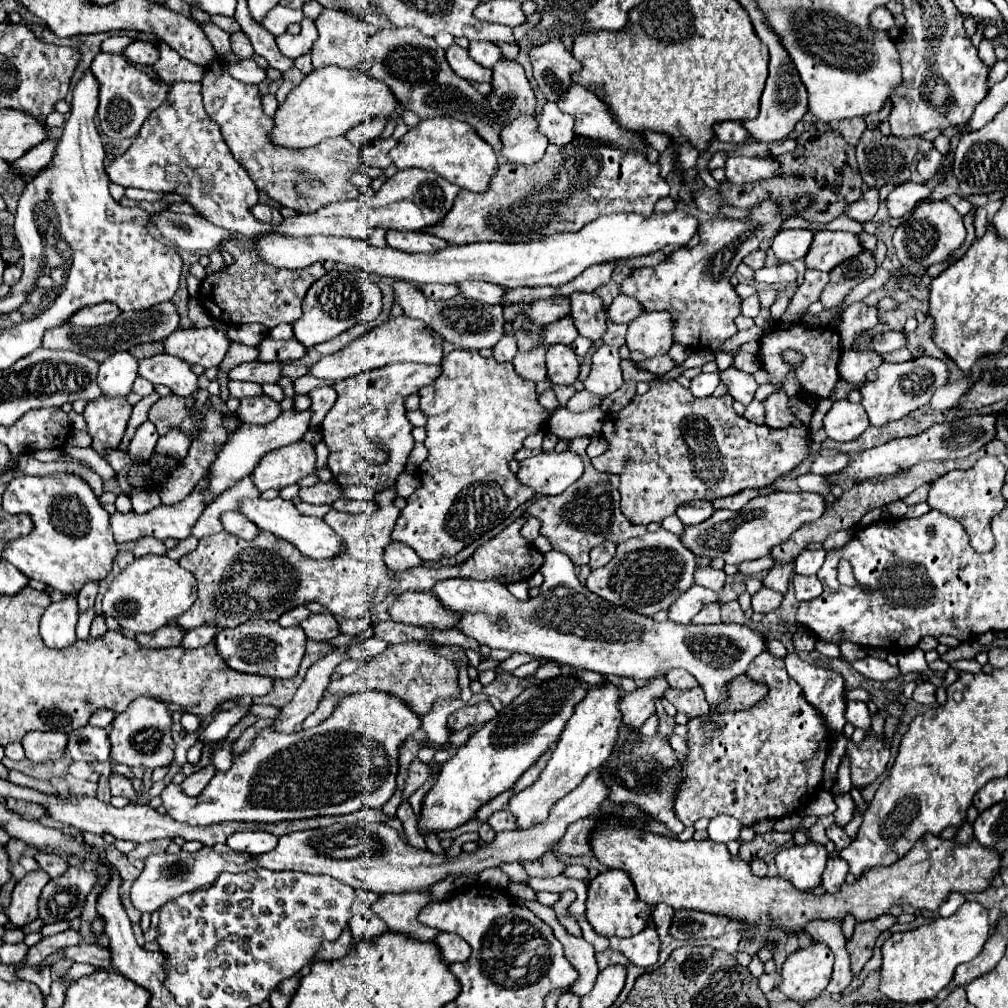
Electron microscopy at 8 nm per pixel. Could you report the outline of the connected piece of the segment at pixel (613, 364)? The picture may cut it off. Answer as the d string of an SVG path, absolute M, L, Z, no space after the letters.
M601 346L591 358L591 372L583 382L585 390L593 396L607 398L621 388L621 356L617 346Z

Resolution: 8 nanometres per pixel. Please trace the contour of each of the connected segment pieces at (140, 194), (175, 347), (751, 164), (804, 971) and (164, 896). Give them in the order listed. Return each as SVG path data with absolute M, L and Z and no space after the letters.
M127 188L125 196L129 200L149 200L149 202L155 202L155 200L161 200L165 196L165 192L153 192L153 190L139 190L139 188Z
M187 328L175 330L169 338L165 338L163 346L167 354L187 364L213 368L219 366L229 350L229 338L213 328Z
M731 156L725 164L727 180L735 184L747 184L747 182L757 182L775 176L779 170L779 162L771 156L767 158L745 158L745 156Z
M811 944L787 956L777 986L793 1002L817 998L829 984L833 972L833 952L825 944Z
M223 844L219 846L203 846L197 854L189 854L189 852L179 852L179 854L151 854L145 858L145 868L143 872L139 874L139 878L133 882L131 886L131 902L133 906L139 910L139 912L155 912L159 910L165 902L181 896L183 892L193 892L195 888L203 888L207 884L213 884L215 882L215 872L219 876L219 872L247 872L247 870L253 870L257 866L265 866L257 860L257 856L251 856L251 854L243 854L237 858L245 858L245 862L241 860L235 860L235 854L229 852L229 860L223 856L225 852L229 852L229 848Z

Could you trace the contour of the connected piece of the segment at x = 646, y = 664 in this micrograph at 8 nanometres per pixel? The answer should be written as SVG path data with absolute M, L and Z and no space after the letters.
M549 550L543 556L543 564L539 570L549 570L549 580L545 578L539 590L537 598L529 598L527 602L519 602L511 596L511 592L505 584L491 580L491 582L479 582L473 578L449 578L435 584L431 590L447 608L453 608L455 612L461 612L461 632L479 640L479 644L485 644L489 648L503 648L509 652L527 652L539 658L547 658L559 664L567 664L573 668L585 668L603 674L605 678L641 678L651 680L657 674L667 674L671 668L685 668L691 672L699 686L705 690L709 706L723 704L727 694L727 684L745 674L751 660L759 654L759 632L745 626L745 624L711 624L711 626L679 626L671 620L655 622L649 616L641 616L637 612L629 612L627 608L613 606L599 596L593 596L575 576L573 562L569 556L557 550Z

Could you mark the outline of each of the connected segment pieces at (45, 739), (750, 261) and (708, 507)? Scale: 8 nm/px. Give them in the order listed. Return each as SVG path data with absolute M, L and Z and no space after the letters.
M29 732L23 738L25 756L33 762L59 760L65 754L67 734L63 732Z
M755 250L755 252L751 252L749 256L745 256L743 262L745 262L749 268L757 270L757 268L763 268L763 266L765 266L765 258L767 258L767 254L765 254L763 250Z
M695 500L695 502L683 504L681 508L677 508L677 516L685 526L699 524L699 522L707 520L711 514L713 514L713 504L705 502L705 500Z

